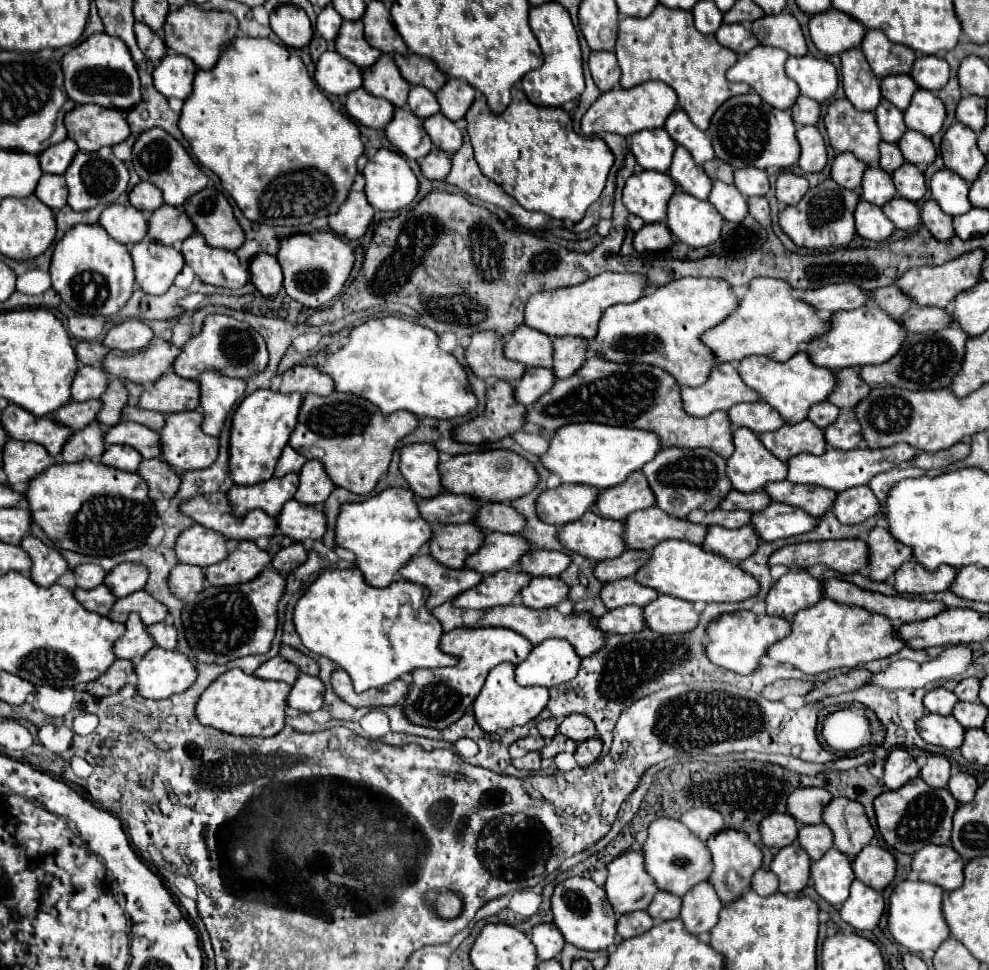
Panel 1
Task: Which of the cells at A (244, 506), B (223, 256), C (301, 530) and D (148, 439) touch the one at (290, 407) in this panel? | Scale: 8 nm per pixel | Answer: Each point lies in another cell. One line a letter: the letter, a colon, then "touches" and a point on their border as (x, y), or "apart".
A: touches (254, 483)
B: apart
C: apart
D: apart

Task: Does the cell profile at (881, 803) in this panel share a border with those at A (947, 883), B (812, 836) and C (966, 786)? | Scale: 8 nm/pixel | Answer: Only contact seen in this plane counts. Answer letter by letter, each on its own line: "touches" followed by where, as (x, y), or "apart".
A: touches (928, 844)
B: apart
C: touches (952, 796)

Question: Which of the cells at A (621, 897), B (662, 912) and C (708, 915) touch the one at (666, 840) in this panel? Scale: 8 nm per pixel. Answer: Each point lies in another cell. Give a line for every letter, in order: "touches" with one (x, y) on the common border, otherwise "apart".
A: touches (648, 872)
B: touches (670, 892)
C: touches (694, 886)

